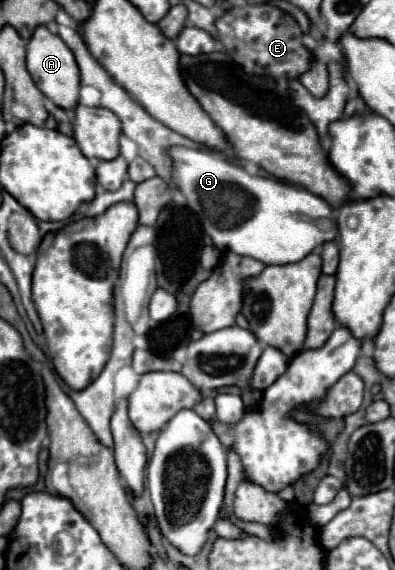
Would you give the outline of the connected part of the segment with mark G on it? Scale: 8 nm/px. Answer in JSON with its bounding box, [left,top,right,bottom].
[169,147,337,265]

